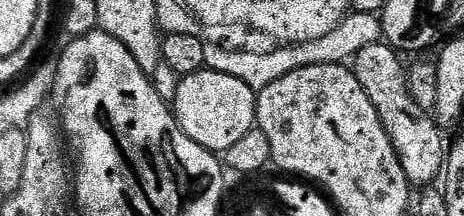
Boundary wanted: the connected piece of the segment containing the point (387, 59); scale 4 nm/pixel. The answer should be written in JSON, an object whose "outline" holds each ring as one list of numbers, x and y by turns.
{"outline":[[387,43,379,45,371,45,365,47,363,51,358,51,358,55,354,59,354,72,358,83,362,83,362,91,366,91,366,95,370,95,370,103,374,103,374,107,378,111,378,115,382,119,382,123,386,127,386,131,390,135,390,139,394,143,394,147,400,156,402,169,406,171,408,176,408,184,413,187,431,186,436,181,435,177,445,172,446,169,446,141,444,145,444,137,440,125,437,124,435,116,431,112,423,110,411,97,411,91,408,89,408,74,406,65,402,62,401,54,393,49]]}

